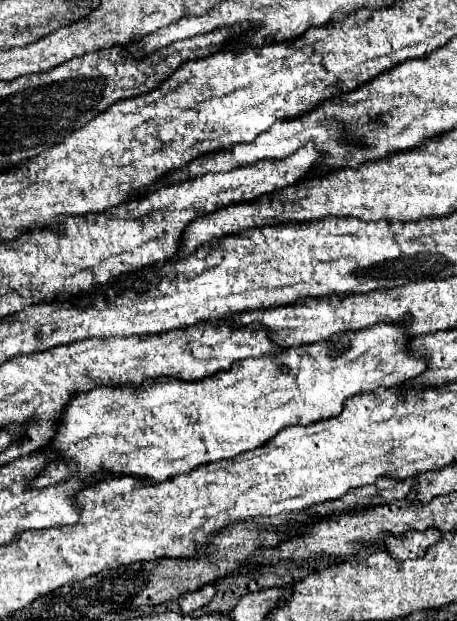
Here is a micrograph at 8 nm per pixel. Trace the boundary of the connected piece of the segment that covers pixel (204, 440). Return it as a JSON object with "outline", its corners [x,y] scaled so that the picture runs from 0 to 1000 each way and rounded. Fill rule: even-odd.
{"outline":[[[832,520],[827,527],[818,527],[818,533],[783,533],[783,539],[731,539],[731,546],[722,546],[713,552],[683,552],[678,559],[626,562],[617,568],[617,585],[626,585],[626,597],[608,597],[608,585],[600,585],[600,578],[538,578],[530,585],[512,585],[512,591],[503,597],[464,604],[460,610],[451,610],[451,617],[389,617],[389,610],[337,610],[328,617],[315,617],[311,623],[210,623],[193,633],[162,633],[153,649],[136,659],[131,675],[123,678],[123,700],[88,723],[101,729],[118,729],[123,736],[109,739],[101,746],[101,752],[66,775],[66,787],[92,787],[105,781],[123,781],[131,775],[144,775],[149,768],[201,771],[201,768],[228,768],[228,765],[236,765],[236,768],[293,765],[311,778],[350,778],[354,771],[368,771],[372,765],[389,765],[398,758],[420,758],[425,752],[433,752],[442,746],[503,739],[503,733],[521,733],[525,726],[551,726],[551,723],[569,720],[573,713],[591,710],[613,691],[621,691],[630,684],[678,684],[678,681],[691,681],[705,675],[726,675],[726,671],[744,668],[744,662],[761,643],[792,636],[792,633],[814,633],[827,623],[853,626],[853,623],[880,620],[884,614],[919,604],[932,594],[932,585],[928,585],[928,578],[897,572],[888,556],[893,556],[893,546],[880,546],[880,533],[871,533],[871,527],[853,527],[853,520],[845,520],[845,523]]]}

